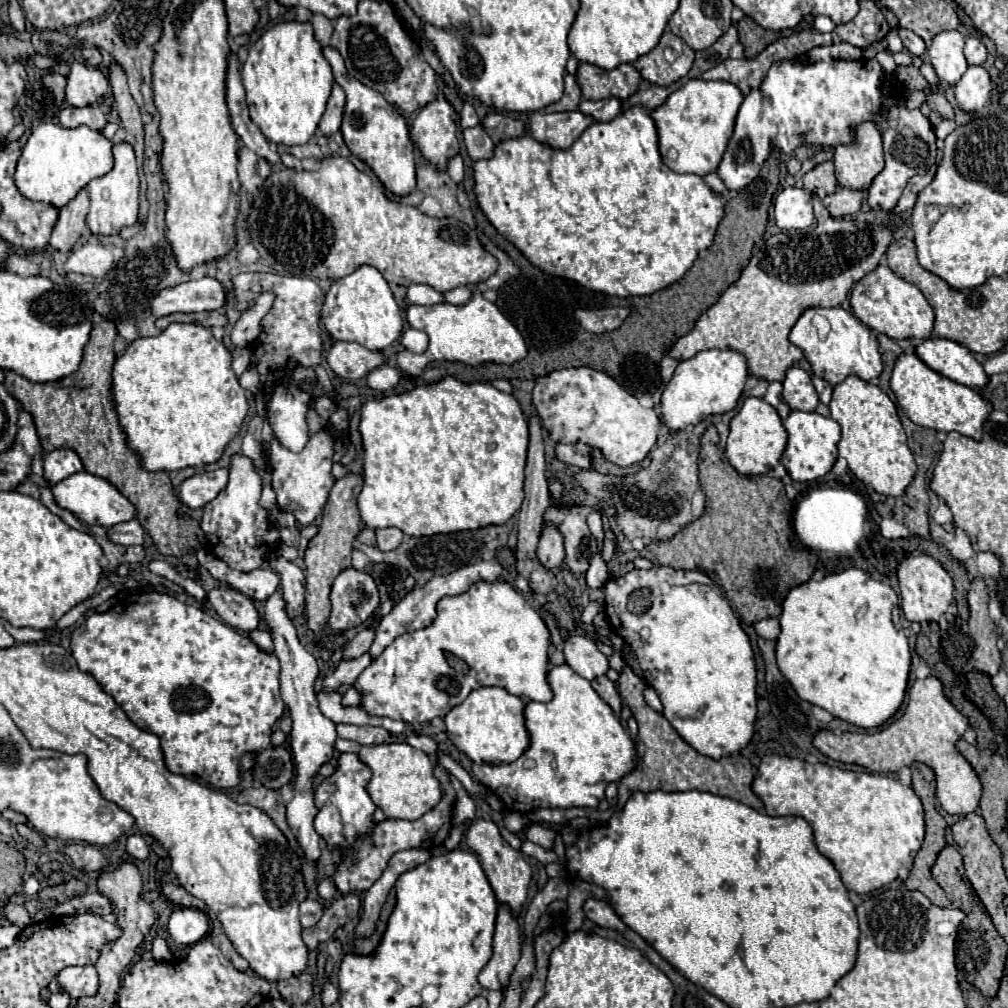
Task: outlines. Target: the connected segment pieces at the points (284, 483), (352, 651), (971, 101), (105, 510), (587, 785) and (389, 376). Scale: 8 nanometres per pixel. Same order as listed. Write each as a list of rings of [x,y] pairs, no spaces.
[[[324,428],[316,434],[310,434],[310,440],[302,452],[288,450],[278,442],[278,438],[272,438],[264,448],[268,466],[272,470],[272,488],[278,494],[278,508],[284,512],[292,512],[302,526],[312,524],[322,514],[324,504],[328,500],[328,492],[334,484],[332,476],[334,442],[336,442],[334,434],[328,428]]]
[[[366,626],[364,630],[360,630],[360,632],[356,634],[356,638],[346,646],[344,658],[358,658],[358,656],[362,656],[364,652],[368,652],[368,648],[370,648],[372,642],[374,642],[374,636],[376,636],[376,628],[374,628],[374,626]]]
[[[970,66],[956,84],[956,100],[964,112],[980,112],[990,104],[992,78],[984,66]]]
[[[86,470],[76,472],[76,474],[64,478],[62,482],[54,484],[52,494],[54,494],[54,500],[58,502],[58,506],[70,510],[74,516],[78,516],[82,522],[86,522],[90,526],[100,524],[100,526],[110,528],[110,526],[130,522],[130,520],[136,518],[134,504],[126,496],[122,496],[116,486],[112,486],[108,480],[104,480],[100,476],[94,476]]]
[[[552,666],[548,672],[548,682],[554,692],[554,698],[548,704],[528,702],[524,710],[526,728],[530,732],[528,750],[512,764],[474,764],[474,778],[490,788],[504,804],[520,814],[528,814],[538,808],[562,810],[562,808],[596,808],[604,800],[604,790],[610,782],[622,780],[636,766],[636,744],[630,734],[624,730],[620,720],[614,716],[612,708],[596,694],[586,678],[574,674],[570,666]]]
[[[378,366],[376,370],[372,370],[368,376],[366,376],[366,382],[372,390],[378,390],[378,392],[386,392],[386,390],[392,390],[400,380],[400,374],[396,368],[390,368],[390,366]]]

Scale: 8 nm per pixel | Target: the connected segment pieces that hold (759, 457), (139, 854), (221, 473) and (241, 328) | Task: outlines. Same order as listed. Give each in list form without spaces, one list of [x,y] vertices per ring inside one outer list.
[[[746,398],[742,410],[730,422],[730,436],[726,442],[726,458],[744,476],[768,474],[782,458],[788,444],[788,434],[778,412],[762,398]]]
[[[134,834],[134,836],[128,838],[126,852],[128,852],[128,856],[138,858],[138,860],[148,858],[148,846],[146,846],[146,842],[144,842],[144,838],[140,834]]]
[[[228,468],[196,474],[180,484],[180,500],[192,510],[202,508],[226,488],[226,482],[228,482]]]
[[[266,290],[258,296],[256,304],[240,316],[240,320],[236,322],[236,326],[232,330],[232,344],[234,346],[244,348],[250,342],[254,342],[254,338],[258,338],[258,334],[262,330],[262,318],[270,312],[272,304],[274,304],[274,292]]]

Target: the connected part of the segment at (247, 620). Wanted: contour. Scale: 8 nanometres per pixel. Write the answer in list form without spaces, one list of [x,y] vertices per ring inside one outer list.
[[[222,584],[208,592],[208,600],[226,624],[244,632],[252,632],[258,628],[258,610],[254,608],[252,600],[238,590]]]

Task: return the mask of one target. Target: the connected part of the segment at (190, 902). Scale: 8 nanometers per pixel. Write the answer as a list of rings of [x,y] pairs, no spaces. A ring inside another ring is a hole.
[[[162,884],[162,892],[164,892],[172,902],[176,902],[176,904],[180,904],[180,906],[198,908],[198,910],[202,910],[202,912],[206,912],[206,910],[208,910],[208,908],[206,908],[206,904],[204,904],[202,900],[194,898],[192,894],[188,894],[182,886],[176,886],[176,884]]]

